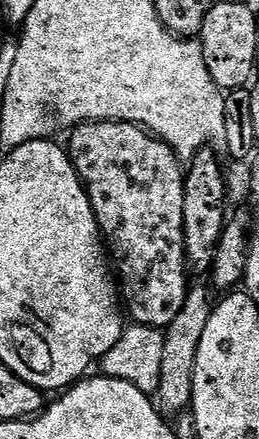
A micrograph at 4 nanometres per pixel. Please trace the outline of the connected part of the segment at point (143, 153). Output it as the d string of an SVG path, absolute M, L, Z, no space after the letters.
M96 120L79 124L69 133L70 161L78 177L86 186L92 210L98 219L108 245L108 256L120 281L120 296L125 311L135 325L165 330L185 304L186 286L186 235L184 234L184 194L186 182L184 168L169 144L150 135L136 124L115 120Z

